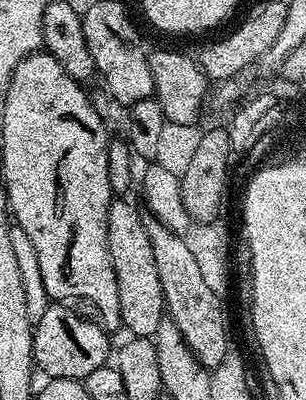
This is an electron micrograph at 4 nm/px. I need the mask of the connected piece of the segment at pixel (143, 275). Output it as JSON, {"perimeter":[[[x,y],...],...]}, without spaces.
{"perimeter":[[[114,197],[109,203],[107,212],[107,248],[111,252],[111,268],[115,268],[115,284],[119,288],[119,312],[122,327],[135,338],[152,339],[157,333],[159,324],[166,317],[165,297],[159,284],[159,271],[155,269],[155,256],[151,252],[151,240],[145,231],[146,221],[141,218],[137,206],[133,202],[125,202],[124,197]]]}

